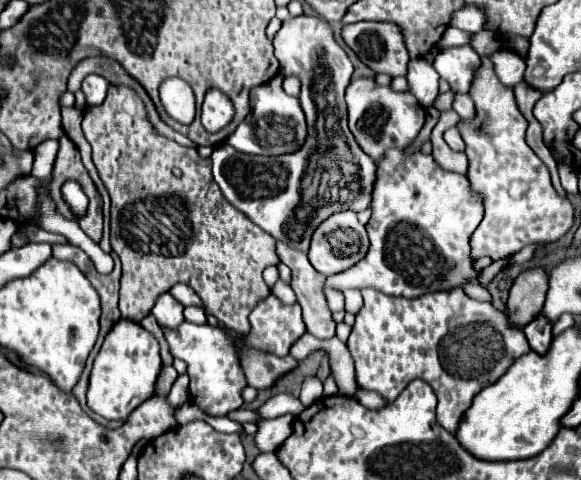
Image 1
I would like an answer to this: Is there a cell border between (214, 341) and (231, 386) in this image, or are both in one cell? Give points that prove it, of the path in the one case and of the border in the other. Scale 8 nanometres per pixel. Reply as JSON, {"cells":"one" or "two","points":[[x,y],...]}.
{"cells":"one","points":[[221,386]]}

